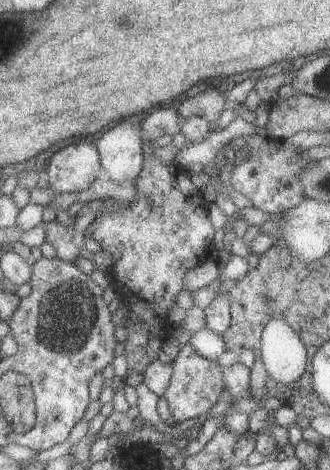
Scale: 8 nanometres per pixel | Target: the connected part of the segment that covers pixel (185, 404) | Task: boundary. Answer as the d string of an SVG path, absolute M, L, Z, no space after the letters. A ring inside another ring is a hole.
M190 342L186 343L173 360L173 373L170 386L164 397L169 404L171 415L177 422L199 418L206 414L215 404L220 402L225 391L228 390L224 382L224 369L217 360L208 360L200 356Z

